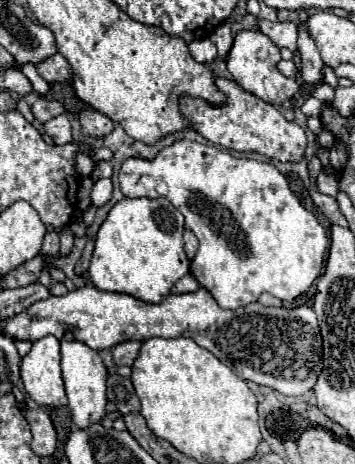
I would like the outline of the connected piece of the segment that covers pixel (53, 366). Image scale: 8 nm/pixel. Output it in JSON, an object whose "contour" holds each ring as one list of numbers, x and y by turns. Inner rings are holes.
{"contour":[[52,335,38,339,30,353,22,357,20,375,26,393,46,407,62,407,68,403,64,381,60,375,60,341]]}

